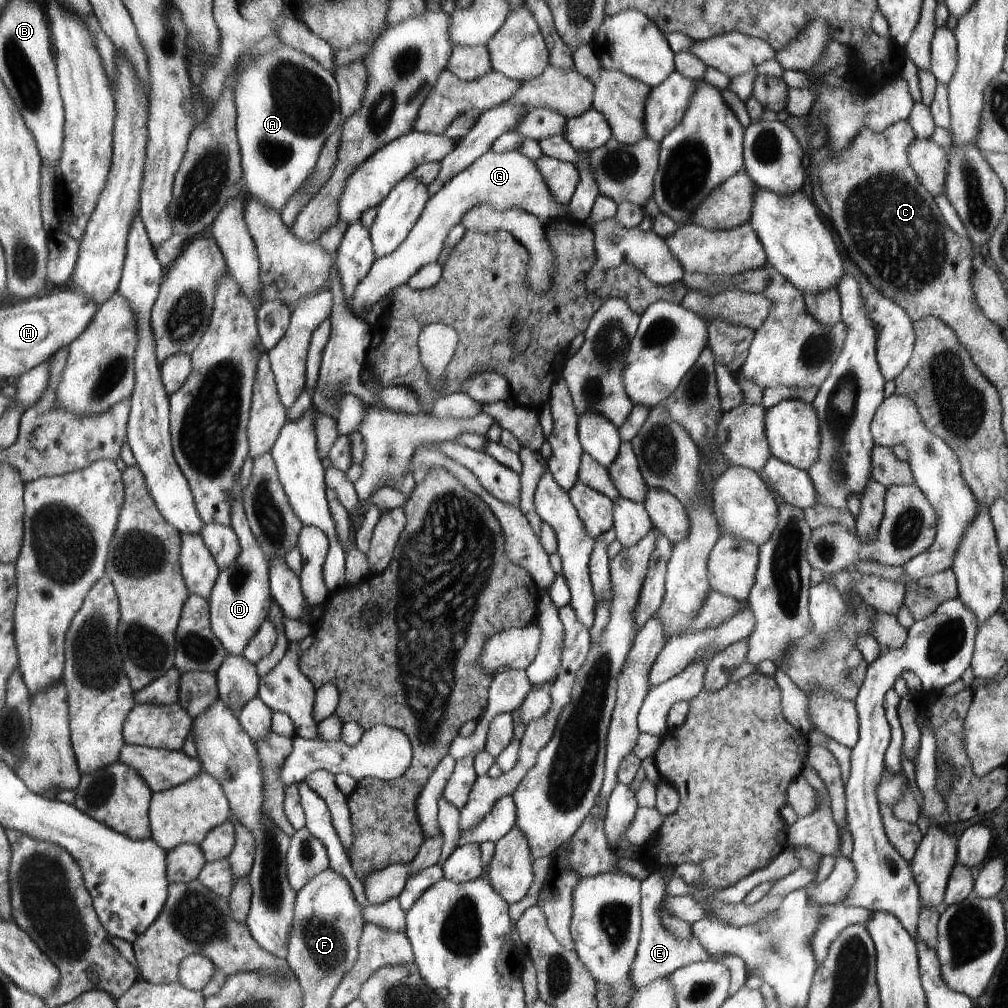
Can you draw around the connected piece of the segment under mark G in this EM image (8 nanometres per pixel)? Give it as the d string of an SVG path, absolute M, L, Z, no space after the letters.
M490 150L434 194L426 204L422 216L418 218L416 226L410 230L406 240L392 254L376 259L368 276L358 284L352 296L352 312L356 320L361 320L360 314L366 308L370 308L374 302L379 302L390 291L407 283L420 267L438 261L442 245L448 238L450 230L460 224L462 216L478 204L490 204L496 208L496 212L504 208L520 208L536 216L543 225L556 219L567 218L568 215L568 205L556 204L534 160L530 160L518 150L507 153L495 153Z

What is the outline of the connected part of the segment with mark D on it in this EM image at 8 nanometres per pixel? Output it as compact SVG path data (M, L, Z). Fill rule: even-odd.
M243 498L236 500L232 506L231 527L236 533L240 543L240 554L230 564L228 568L224 568L216 580L216 584L212 589L209 600L209 622L214 636L220 640L222 648L227 654L234 656L243 656L242 652L250 639L258 632L258 628L262 626L268 618L268 608L270 608L271 592L268 584L269 565L266 562L264 552L260 550L262 546L258 546L250 524L244 512Z

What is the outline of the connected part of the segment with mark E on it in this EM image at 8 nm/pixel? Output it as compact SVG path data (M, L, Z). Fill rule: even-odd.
M650 873L641 881L641 936L638 944L637 965L630 970L632 986L638 990L653 980L658 980L672 974L678 968L700 961L714 961L708 952L698 944L698 938L690 935L686 940L676 938L670 930L664 928L663 918L658 914L658 908L664 898L664 882L658 874Z

